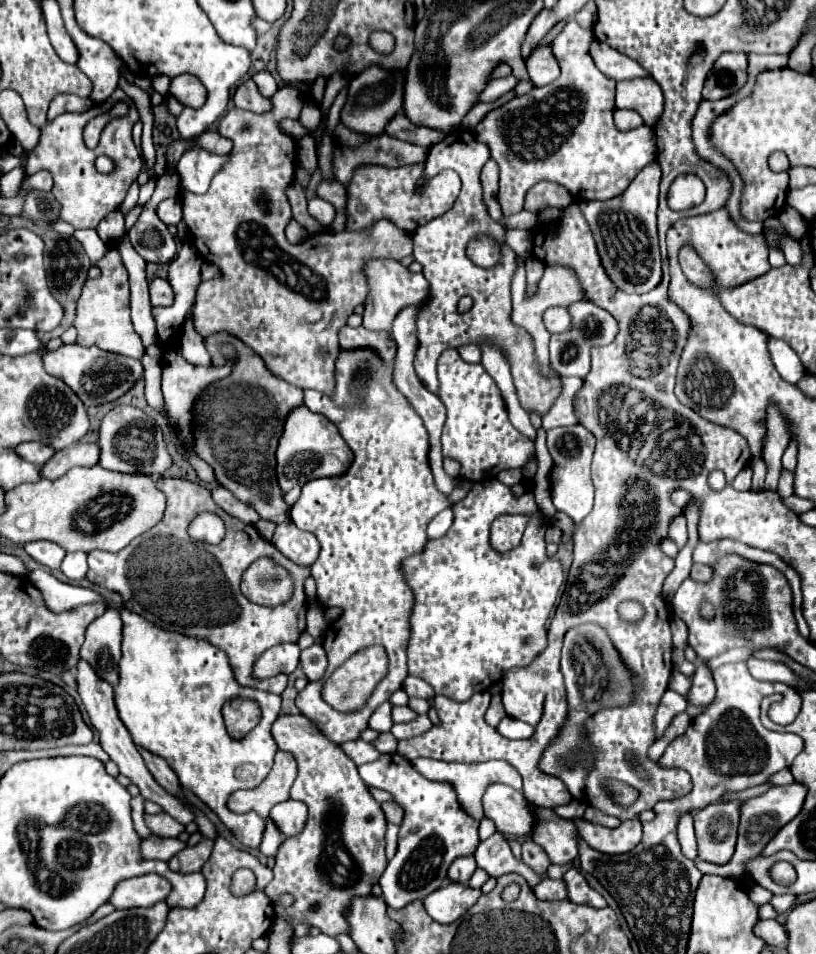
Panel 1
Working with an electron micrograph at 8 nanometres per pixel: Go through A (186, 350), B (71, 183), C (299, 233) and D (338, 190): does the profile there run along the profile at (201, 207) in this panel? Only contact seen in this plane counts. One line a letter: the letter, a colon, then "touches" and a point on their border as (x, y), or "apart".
A: touches (194, 325)
B: apart
C: touches (285, 228)
D: touches (335, 231)

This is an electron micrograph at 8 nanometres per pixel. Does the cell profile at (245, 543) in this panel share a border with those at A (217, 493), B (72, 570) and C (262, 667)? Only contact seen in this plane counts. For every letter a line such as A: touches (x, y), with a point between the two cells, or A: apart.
A: touches (227, 512)
B: touches (87, 565)
C: touches (260, 656)

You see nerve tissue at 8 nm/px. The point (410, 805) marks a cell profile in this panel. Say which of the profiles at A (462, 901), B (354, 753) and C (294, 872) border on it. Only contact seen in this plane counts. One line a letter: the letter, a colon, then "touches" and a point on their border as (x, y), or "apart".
A: touches (434, 890)
B: touches (369, 762)
C: touches (361, 778)

